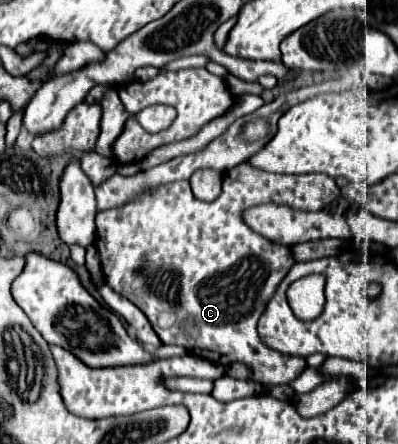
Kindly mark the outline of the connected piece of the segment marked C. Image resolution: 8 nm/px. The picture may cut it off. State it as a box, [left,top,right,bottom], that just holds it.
[95,162,339,388]

